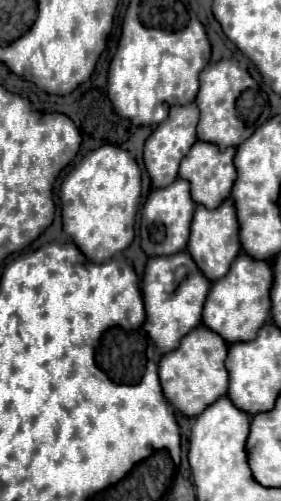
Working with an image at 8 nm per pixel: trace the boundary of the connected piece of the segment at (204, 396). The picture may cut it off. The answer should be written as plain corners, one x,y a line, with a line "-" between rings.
196,326
188,336
184,336
184,340
176,350
162,356
158,376
164,396
174,406
176,412
188,418
196,418
218,398
226,396
228,392
228,372
224,368
226,354
228,344
218,334
210,332
206,326

